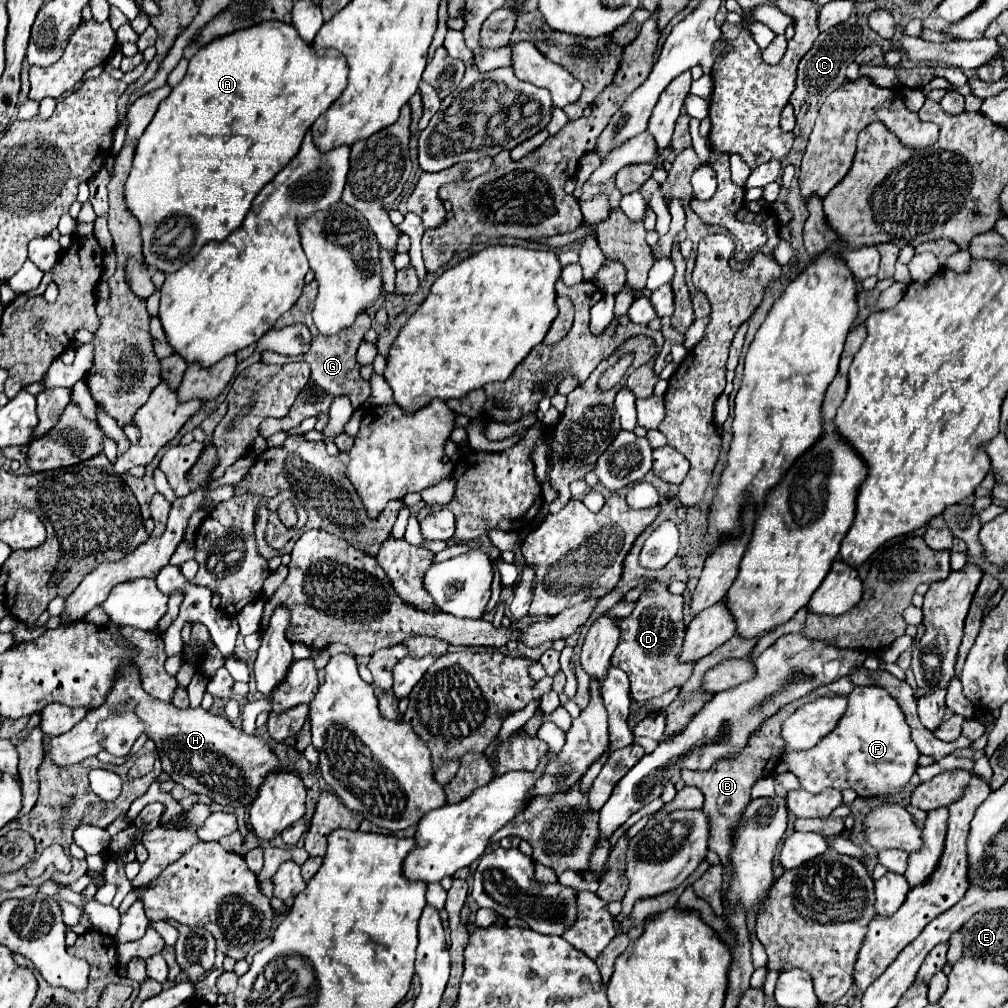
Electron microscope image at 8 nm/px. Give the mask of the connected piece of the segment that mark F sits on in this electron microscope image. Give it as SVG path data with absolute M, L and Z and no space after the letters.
M856 686L848 694L846 714L830 736L810 750L788 752L784 762L800 780L800 786L812 794L818 794L824 788L854 788L858 796L892 798L916 772L918 756L920 752L910 740L910 726L906 724L898 702L880 686Z

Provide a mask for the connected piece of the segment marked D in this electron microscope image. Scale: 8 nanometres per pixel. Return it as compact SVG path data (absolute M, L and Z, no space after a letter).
M652 582L640 596L634 612L628 618L618 620L618 624L622 634L612 656L612 664L626 670L634 700L662 696L670 688L684 686L688 682L694 662L680 662L682 642L686 636L684 596L672 594L664 582Z

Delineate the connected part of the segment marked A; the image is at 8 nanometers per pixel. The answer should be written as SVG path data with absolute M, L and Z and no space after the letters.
M268 20L256 26L250 26L246 30L240 32L232 32L228 36L220 36L216 40L212 40L212 44L202 46L188 64L188 72L184 76L184 80L172 88L170 96L166 100L160 102L158 112L154 114L152 122L148 124L148 128L144 130L144 134L140 136L138 144L136 144L136 154L134 154L134 164L132 164L132 172L126 180L126 204L132 210L132 214L138 218L140 226L142 226L142 240L144 240L144 260L148 266L158 268L162 272L174 272L178 268L182 268L184 264L188 264L206 242L212 240L224 240L232 230L240 228L242 220L246 218L250 204L254 200L254 196L264 188L266 182L270 182L298 152L302 138L306 134L306 130L314 124L314 120L326 112L330 108L330 104L344 92L348 84L348 62L344 58L342 52L336 52L334 48L322 48L320 52L316 52L312 48L312 44L304 42L298 36L298 30L294 28L294 24L282 22L282 20Z

